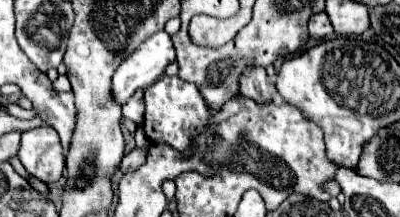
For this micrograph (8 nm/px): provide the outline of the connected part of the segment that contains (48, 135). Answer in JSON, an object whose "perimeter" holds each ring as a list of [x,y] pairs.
{"perimeter":[[[41,125],[21,133],[17,157],[25,169],[43,183],[57,183],[65,171],[65,155],[59,135],[49,125]]]}

